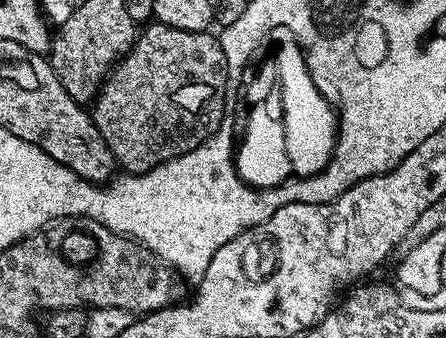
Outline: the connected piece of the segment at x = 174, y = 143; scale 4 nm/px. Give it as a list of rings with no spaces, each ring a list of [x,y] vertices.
[[[158,24],[142,27],[130,50],[111,68],[93,99],[95,126],[113,152],[116,163],[126,173],[142,174],[161,162],[178,158],[202,146],[223,122],[223,104],[227,101],[227,61],[223,45],[211,32],[185,32]]]

